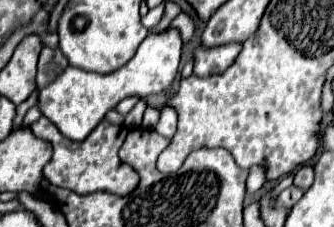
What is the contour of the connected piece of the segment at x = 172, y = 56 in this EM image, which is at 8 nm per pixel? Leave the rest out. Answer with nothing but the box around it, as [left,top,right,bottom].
[37,27,183,143]

